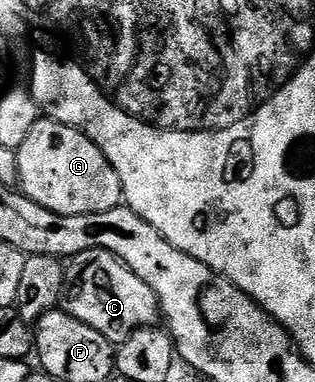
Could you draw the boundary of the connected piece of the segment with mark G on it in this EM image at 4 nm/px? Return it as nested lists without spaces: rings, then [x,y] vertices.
[[[42,117],[36,127],[37,123],[22,147],[17,148],[21,194],[36,205],[44,205],[44,209],[52,209],[52,213],[65,215],[104,213],[123,202],[116,169],[85,131],[49,117]]]

